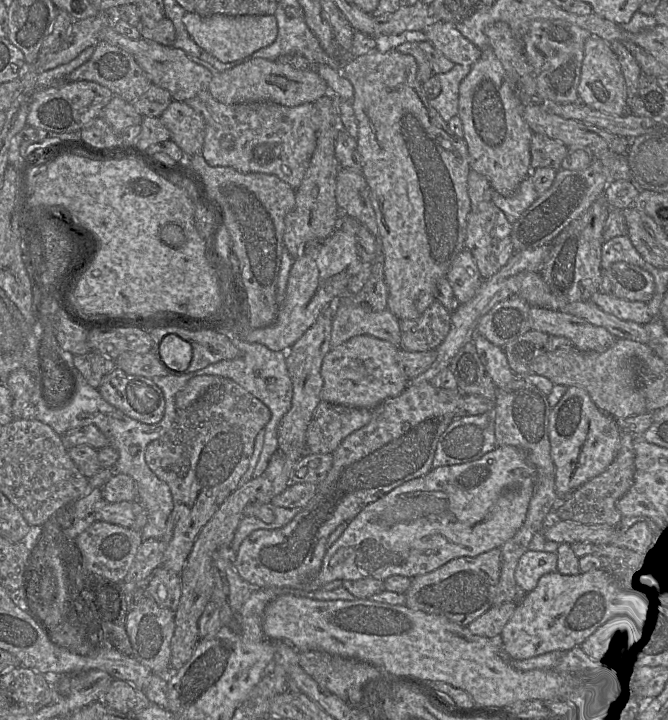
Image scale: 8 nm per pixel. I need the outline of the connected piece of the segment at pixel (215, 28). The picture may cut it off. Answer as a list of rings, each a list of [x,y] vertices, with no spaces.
[[[186,12],[182,21],[193,41],[223,63],[245,58],[257,50],[271,45],[278,35],[278,25],[274,15],[227,16],[217,14],[203,17],[196,13]]]

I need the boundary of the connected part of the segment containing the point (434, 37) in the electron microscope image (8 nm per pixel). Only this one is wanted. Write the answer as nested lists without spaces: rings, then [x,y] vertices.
[[[437,21],[427,26],[418,36],[419,40],[430,42],[454,64],[472,66],[481,56],[481,50],[449,22]]]

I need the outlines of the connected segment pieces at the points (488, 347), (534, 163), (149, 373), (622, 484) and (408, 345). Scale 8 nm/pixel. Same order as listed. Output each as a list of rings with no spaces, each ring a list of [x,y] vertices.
[[[478,334],[473,338],[473,343],[494,385],[500,389],[511,383],[517,375],[511,370],[504,349]]]
[[[533,133],[530,142],[531,170],[542,167],[559,170],[569,151],[563,143],[541,133]]]
[[[153,351],[146,353],[124,352],[115,360],[116,367],[130,375],[152,379],[155,376],[167,376],[168,368]]]
[[[622,428],[621,448],[614,462],[603,473],[567,495],[565,500],[559,499],[556,503],[556,513],[559,519],[583,524],[619,526],[623,516],[618,509],[618,502],[634,483],[635,437]]]
[[[435,300],[416,319],[399,320],[399,348],[408,352],[436,350],[446,338],[451,326],[451,313]]]

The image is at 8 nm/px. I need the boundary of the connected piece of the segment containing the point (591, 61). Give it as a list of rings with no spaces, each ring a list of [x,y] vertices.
[[[591,36],[584,44],[584,59],[578,85],[579,102],[586,106],[616,116],[627,113],[627,91],[620,62],[610,43]]]

